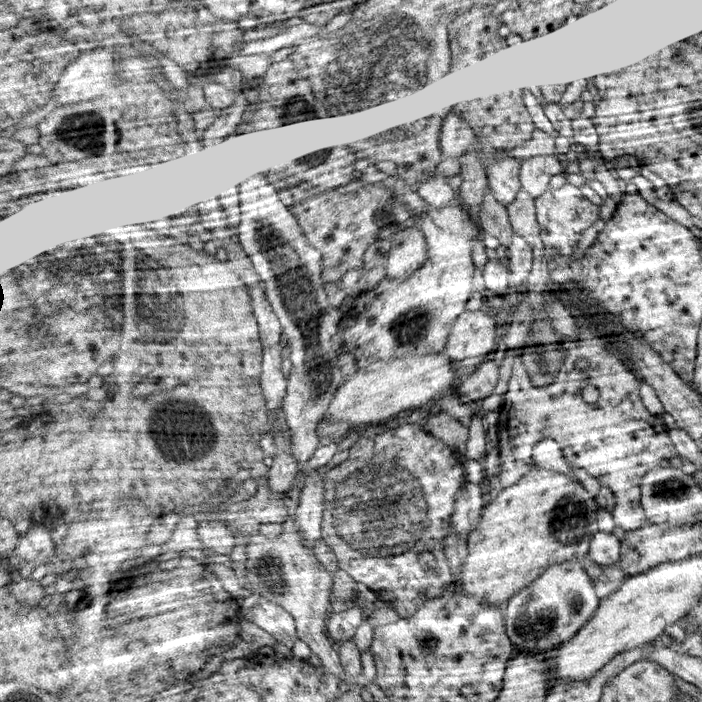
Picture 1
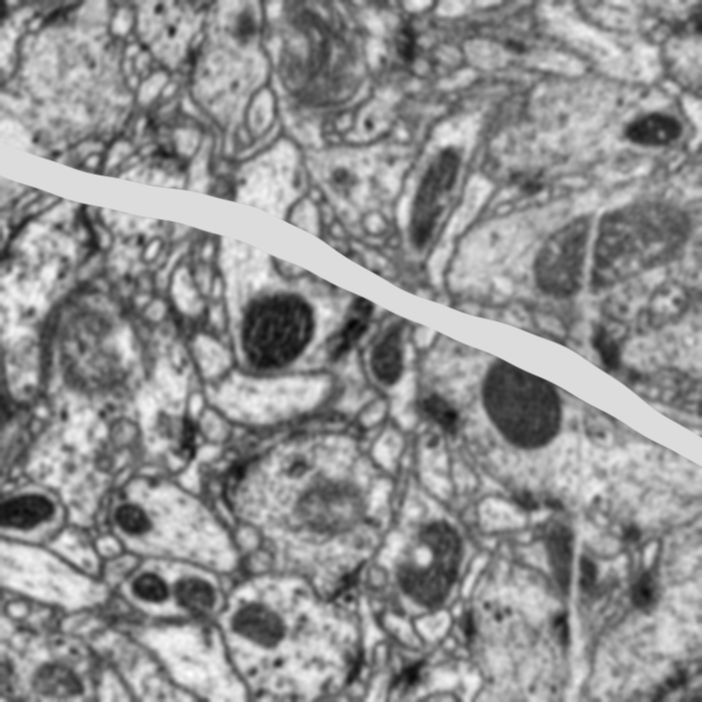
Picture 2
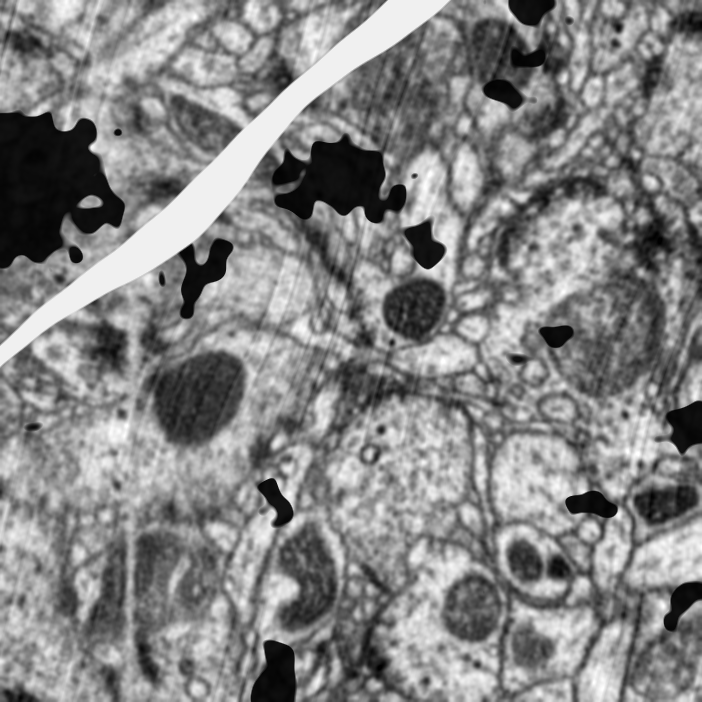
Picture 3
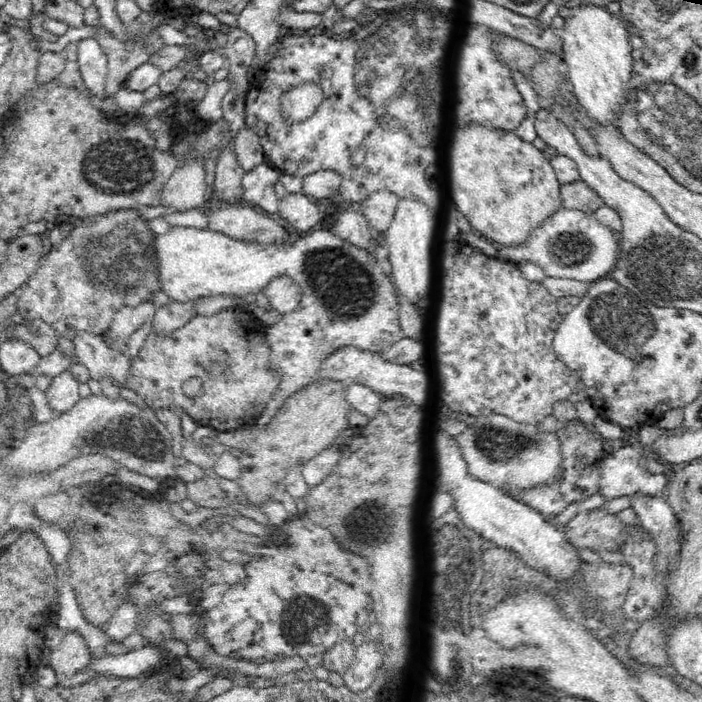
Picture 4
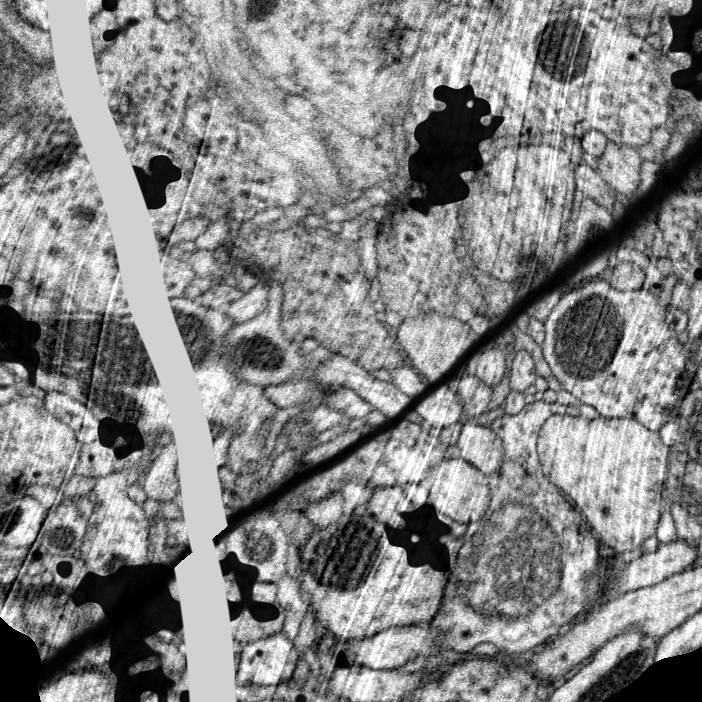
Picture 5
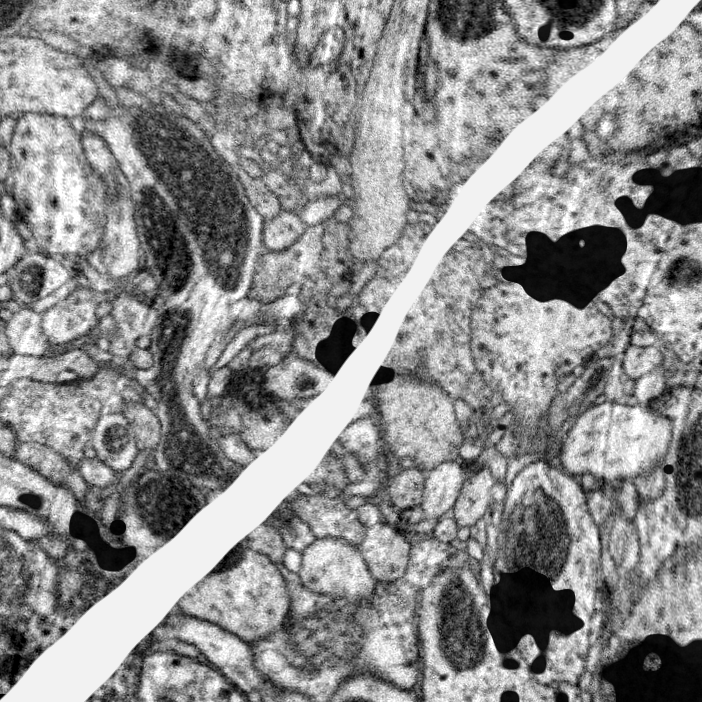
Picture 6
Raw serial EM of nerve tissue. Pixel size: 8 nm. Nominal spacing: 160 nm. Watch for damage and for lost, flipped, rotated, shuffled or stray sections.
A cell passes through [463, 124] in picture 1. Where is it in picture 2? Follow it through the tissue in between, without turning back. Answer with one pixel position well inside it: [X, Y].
[260, 112]

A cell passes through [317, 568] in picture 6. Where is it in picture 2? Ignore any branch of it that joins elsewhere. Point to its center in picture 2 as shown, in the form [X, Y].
[254, 403]

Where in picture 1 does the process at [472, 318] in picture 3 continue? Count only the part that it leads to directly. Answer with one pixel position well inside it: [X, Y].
[474, 337]

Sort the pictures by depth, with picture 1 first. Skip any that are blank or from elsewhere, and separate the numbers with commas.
1, 2, 3, 4, 5, 6

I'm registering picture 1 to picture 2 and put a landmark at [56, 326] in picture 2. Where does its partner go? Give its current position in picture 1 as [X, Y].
[643, 321]

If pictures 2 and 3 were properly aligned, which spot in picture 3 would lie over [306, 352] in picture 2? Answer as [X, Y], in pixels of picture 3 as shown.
[386, 332]

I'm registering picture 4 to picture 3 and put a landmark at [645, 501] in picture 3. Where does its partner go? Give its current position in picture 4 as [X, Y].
[541, 98]

